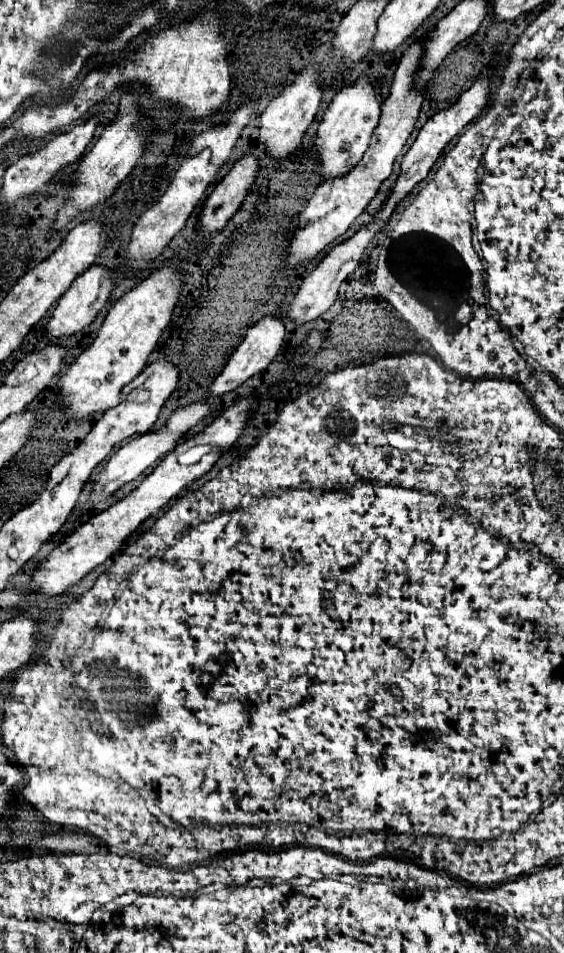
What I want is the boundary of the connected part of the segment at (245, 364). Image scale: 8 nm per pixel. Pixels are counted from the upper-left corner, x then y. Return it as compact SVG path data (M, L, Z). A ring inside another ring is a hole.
M267 315L263 319L259 319L253 327L249 327L245 339L241 341L241 345L235 349L235 353L229 357L223 373L213 381L213 385L209 387L211 395L223 395L223 393L229 393L233 389L237 389L239 385L243 385L249 377L253 377L255 373L263 371L273 359L275 355L279 353L281 345L285 341L285 323L283 323L283 317L279 315Z

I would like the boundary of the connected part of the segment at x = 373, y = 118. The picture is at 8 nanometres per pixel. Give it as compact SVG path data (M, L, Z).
M367 75L357 77L355 81L347 83L347 87L335 93L333 101L329 103L323 115L323 121L319 123L317 141L315 141L319 149L317 157L321 161L319 173L325 179L335 175L345 175L349 169L353 169L361 161L363 153L369 147L373 127L377 127L379 123L379 113L381 113L381 105L375 97L375 87Z

